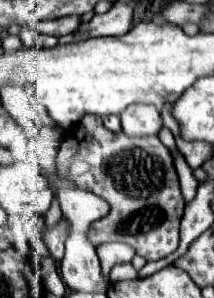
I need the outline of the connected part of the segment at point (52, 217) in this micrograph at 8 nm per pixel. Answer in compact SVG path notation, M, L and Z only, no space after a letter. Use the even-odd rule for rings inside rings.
M54 190L54 202L52 202L50 210L46 212L46 224L48 224L48 226L54 226L54 224L60 220L60 216L62 216L62 210L60 210L60 206L58 206L58 192Z

